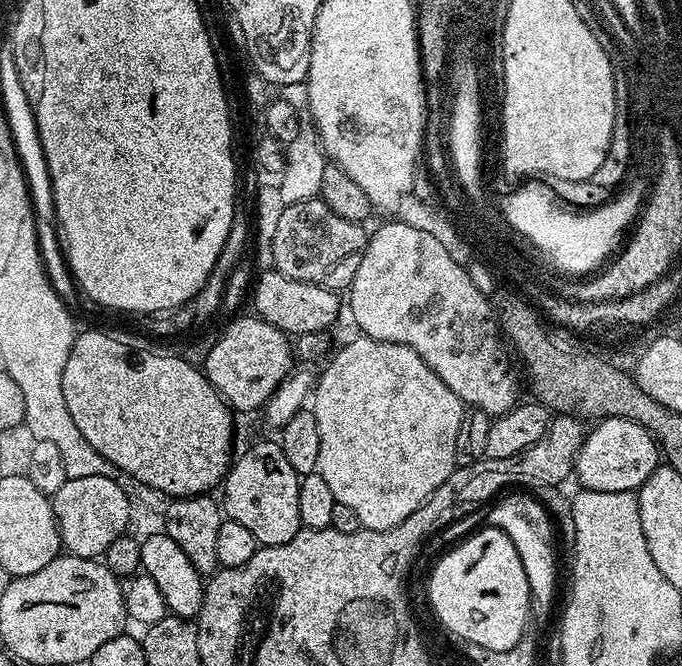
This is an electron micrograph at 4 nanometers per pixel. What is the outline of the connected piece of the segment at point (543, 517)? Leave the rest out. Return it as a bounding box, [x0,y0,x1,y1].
[487,495,556,616]

